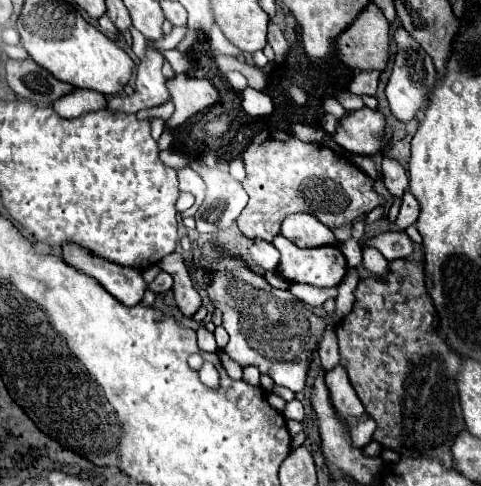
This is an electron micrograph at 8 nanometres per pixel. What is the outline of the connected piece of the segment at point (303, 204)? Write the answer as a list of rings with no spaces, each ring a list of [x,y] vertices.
[[[286,131],[258,133],[244,153],[246,179],[242,181],[250,201],[240,213],[238,227],[248,239],[272,241],[280,233],[280,223],[292,213],[312,213],[330,229],[384,205],[384,197],[374,191],[374,181],[340,153],[320,143],[306,143]]]

